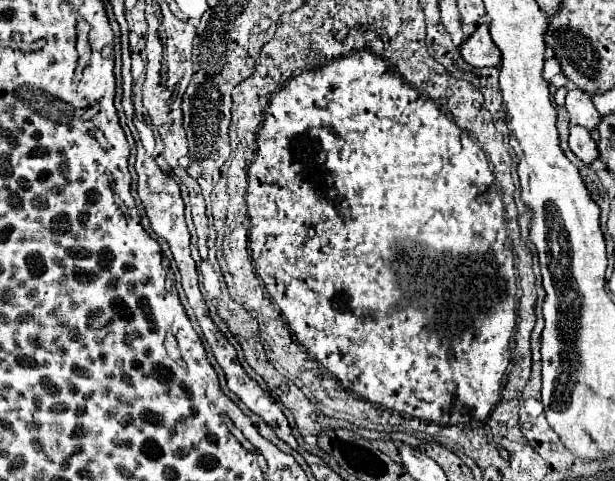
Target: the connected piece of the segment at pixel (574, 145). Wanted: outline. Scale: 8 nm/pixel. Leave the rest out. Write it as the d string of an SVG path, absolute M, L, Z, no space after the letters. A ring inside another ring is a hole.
M571 126L569 128L569 148L585 164L591 164L599 156L597 144L595 144L591 132L587 128L583 128L583 126Z

